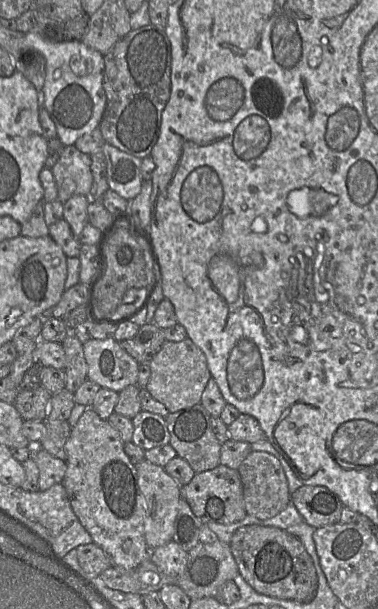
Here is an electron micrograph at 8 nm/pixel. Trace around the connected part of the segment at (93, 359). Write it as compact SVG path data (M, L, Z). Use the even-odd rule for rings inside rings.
M113 337L91 338L83 344L87 362L87 379L100 388L120 392L136 385L139 363Z

